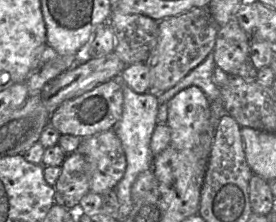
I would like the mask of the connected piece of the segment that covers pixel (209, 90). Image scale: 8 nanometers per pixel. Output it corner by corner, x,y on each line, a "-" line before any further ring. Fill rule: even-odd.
212,51
201,64
175,86
157,94
159,104
168,103
178,92
189,86
198,86
210,101
216,101
221,96
221,88
213,81
215,67
216,63

